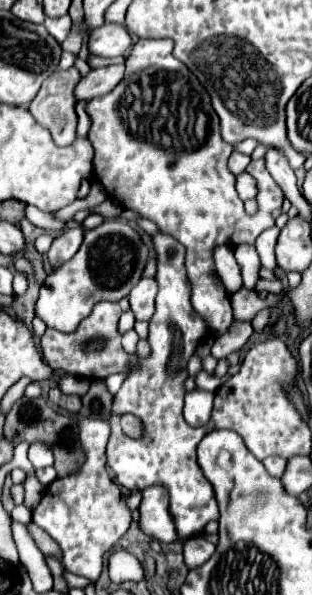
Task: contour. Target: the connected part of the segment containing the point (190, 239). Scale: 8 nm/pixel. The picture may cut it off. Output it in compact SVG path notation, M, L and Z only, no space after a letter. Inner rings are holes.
M139 38L127 56L125 78L115 86L115 90L101 98L93 98L87 104L87 112L91 116L89 142L95 148L93 172L109 196L115 198L123 208L131 208L139 216L149 218L161 232L173 236L185 246L185 268L191 282L191 304L195 312L205 318L209 334L221 336L231 326L233 314L229 296L225 294L225 288L215 274L213 250L217 246L253 246L263 230L275 226L271 212L281 208L283 196L279 194L279 186L273 182L273 206L259 206L253 216L243 210L243 202L235 192L235 176L227 168L227 158L233 148L219 134L219 118L213 114L207 90L189 72L189 68L171 54L171 44L173 42L167 38Z

